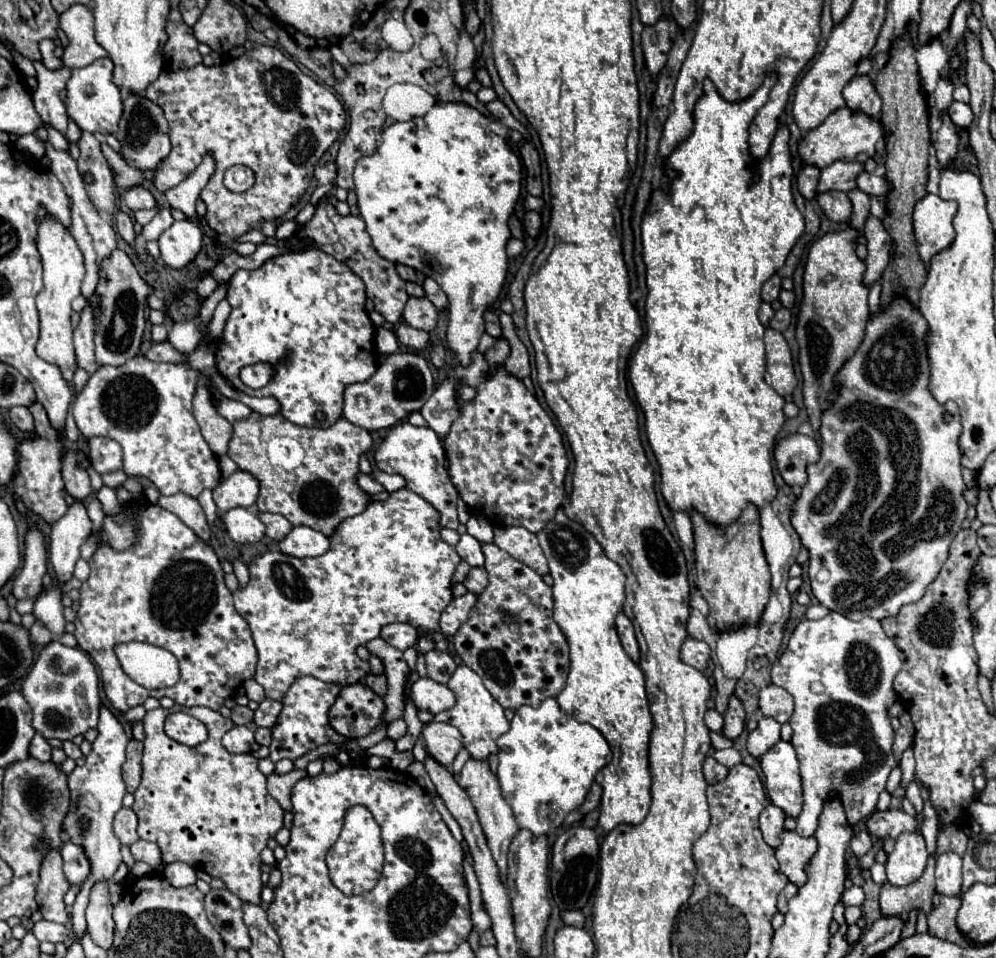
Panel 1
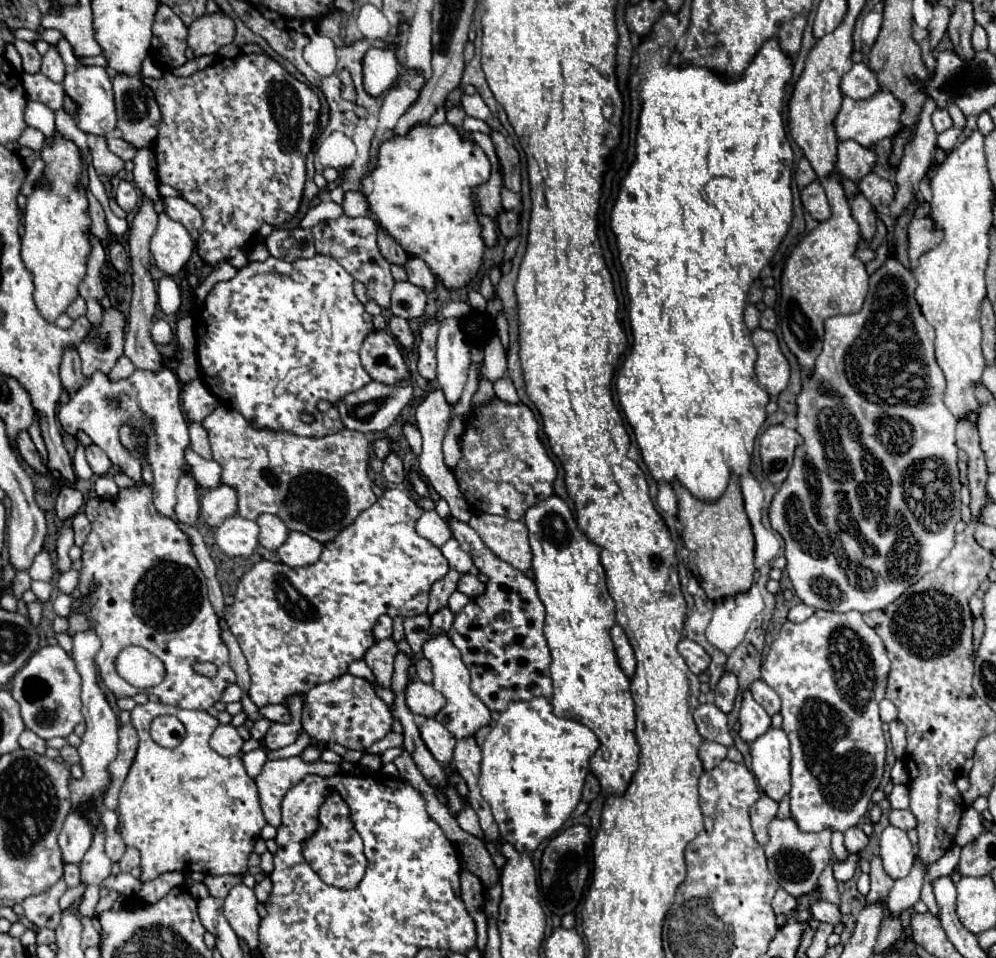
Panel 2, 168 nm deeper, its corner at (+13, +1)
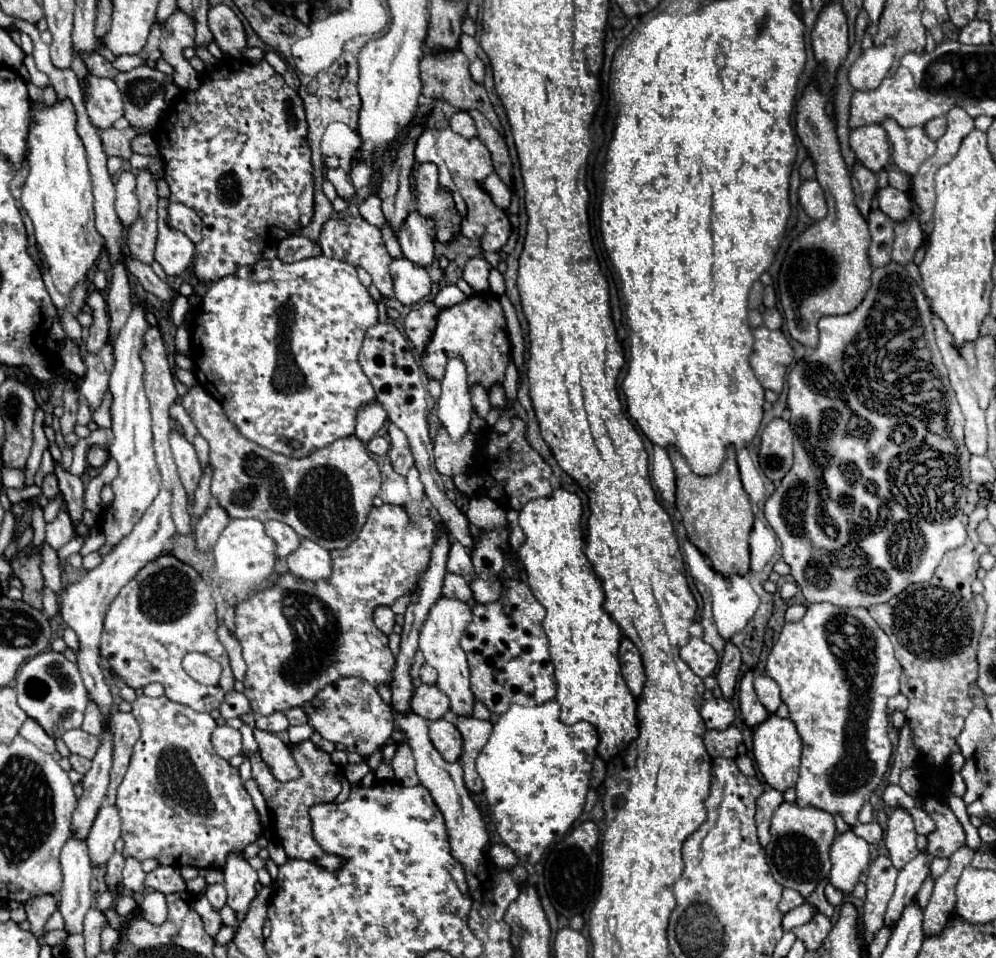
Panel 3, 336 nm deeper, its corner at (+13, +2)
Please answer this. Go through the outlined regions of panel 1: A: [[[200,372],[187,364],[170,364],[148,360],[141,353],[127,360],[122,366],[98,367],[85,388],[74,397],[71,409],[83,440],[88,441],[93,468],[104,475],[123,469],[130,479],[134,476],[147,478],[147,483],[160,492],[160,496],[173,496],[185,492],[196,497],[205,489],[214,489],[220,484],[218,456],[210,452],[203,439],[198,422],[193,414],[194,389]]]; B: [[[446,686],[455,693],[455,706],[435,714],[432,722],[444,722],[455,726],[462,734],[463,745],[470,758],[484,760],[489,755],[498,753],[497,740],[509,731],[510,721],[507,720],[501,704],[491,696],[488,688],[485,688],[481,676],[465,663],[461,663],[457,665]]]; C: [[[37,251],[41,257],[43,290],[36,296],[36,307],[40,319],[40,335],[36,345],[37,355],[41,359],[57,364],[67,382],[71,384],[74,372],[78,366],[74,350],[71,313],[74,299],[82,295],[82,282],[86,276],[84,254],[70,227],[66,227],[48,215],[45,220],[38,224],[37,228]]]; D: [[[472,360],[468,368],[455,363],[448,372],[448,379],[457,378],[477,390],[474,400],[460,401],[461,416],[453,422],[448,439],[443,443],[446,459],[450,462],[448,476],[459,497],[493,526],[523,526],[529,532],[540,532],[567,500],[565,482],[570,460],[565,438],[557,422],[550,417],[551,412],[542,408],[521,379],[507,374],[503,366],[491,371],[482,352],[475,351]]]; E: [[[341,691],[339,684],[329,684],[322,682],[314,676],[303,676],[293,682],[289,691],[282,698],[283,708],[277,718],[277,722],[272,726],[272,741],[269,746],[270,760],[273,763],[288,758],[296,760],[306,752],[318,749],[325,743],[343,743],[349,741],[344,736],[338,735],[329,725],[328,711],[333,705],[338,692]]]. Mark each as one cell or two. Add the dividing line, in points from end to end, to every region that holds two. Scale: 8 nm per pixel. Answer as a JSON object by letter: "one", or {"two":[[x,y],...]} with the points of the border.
{"A":{"two":[[87,440],[93,436],[104,436],[114,439],[121,448],[122,467]]},"B":"one","C":"one","D":"one","E":"one"}

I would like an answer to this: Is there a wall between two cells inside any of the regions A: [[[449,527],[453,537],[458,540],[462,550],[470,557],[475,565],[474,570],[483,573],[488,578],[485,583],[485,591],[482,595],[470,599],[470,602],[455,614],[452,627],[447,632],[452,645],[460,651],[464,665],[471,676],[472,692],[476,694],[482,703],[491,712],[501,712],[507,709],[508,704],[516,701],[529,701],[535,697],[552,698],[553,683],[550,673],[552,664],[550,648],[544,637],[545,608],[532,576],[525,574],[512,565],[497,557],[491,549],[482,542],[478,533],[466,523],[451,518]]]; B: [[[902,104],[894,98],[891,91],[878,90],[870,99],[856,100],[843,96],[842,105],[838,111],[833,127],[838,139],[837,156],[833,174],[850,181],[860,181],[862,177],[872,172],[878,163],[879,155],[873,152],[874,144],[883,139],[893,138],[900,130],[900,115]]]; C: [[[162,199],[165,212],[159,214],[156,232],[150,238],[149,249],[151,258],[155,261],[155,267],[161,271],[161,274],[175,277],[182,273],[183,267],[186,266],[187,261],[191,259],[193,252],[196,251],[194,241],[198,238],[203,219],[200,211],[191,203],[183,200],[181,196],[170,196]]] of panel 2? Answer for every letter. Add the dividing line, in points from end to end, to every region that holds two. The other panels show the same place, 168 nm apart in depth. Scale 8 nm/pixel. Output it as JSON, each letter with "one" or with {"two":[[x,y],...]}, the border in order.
{"A":"one","B":{"two":[[839,142],[852,139],[863,146],[872,147]]},"C":{"two":[[165,211],[173,220],[176,220],[185,228],[193,241]]}}

